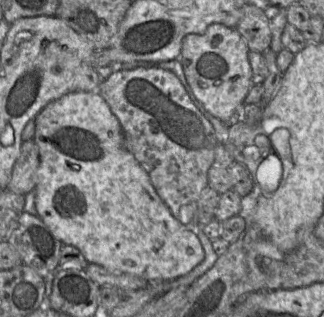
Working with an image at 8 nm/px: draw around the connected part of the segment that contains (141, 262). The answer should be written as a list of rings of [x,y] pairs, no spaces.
[[[75,91],[49,102],[34,118],[34,142],[39,149],[39,166],[36,171],[35,208],[37,216],[49,228],[52,234],[63,244],[76,247],[88,261],[103,266],[114,273],[128,273],[141,277],[149,282],[167,282],[188,274],[200,264],[205,253],[197,234],[186,228],[170,212],[168,207],[155,191],[148,174],[126,148],[121,125],[112,113],[109,105],[99,92]]]

